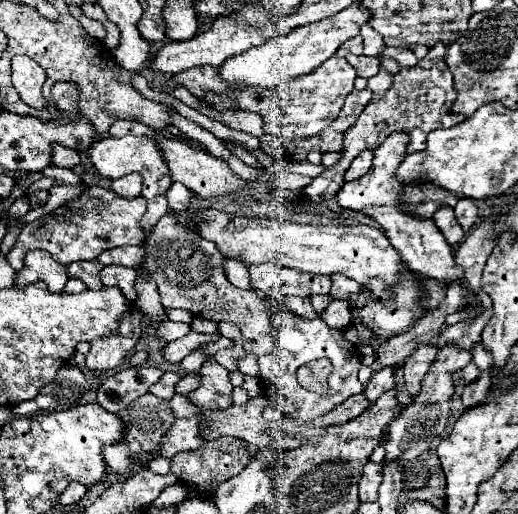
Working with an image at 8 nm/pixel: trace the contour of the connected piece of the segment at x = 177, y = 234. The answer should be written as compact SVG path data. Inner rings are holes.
M163 216L153 228L153 234L147 240L147 256L143 266L147 274L157 282L161 304L171 308L189 310L193 316L213 320L213 322L231 322L243 334L243 348L253 356L263 356L275 350L275 334L271 326L269 302L257 292L239 290L223 274L225 258L217 246L201 238L195 230L179 224L173 216Z

